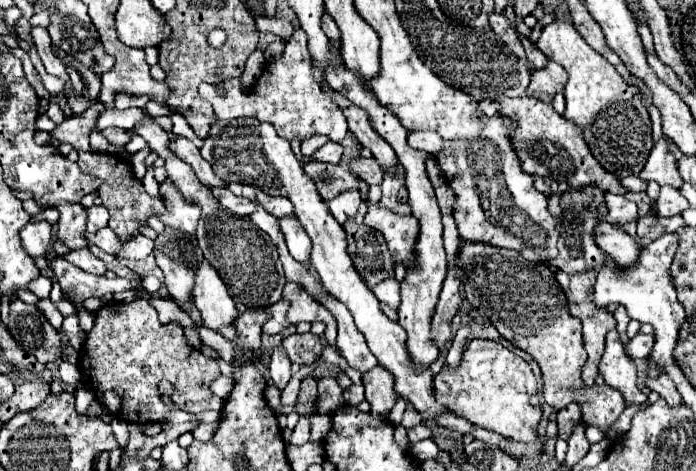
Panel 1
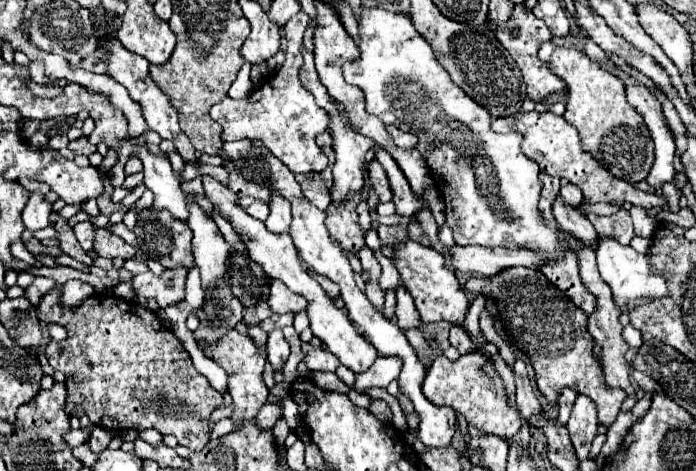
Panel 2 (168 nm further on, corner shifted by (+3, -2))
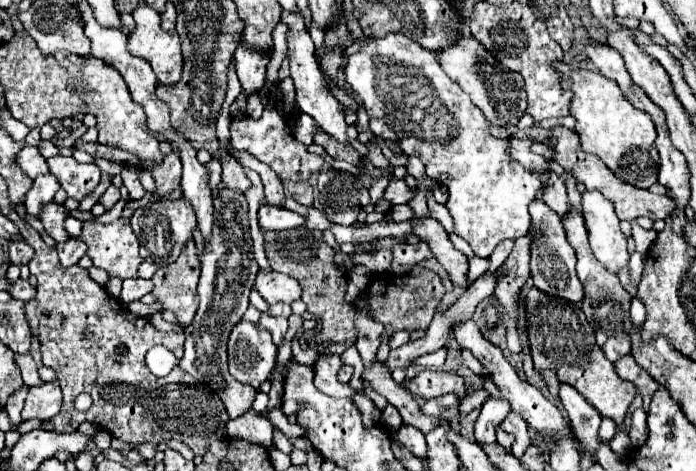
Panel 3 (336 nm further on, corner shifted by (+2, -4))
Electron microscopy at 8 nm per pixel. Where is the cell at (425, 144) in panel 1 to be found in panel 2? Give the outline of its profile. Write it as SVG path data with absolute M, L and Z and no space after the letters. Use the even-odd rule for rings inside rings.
M387 126L387 132L393 136L395 144L401 146L401 148L415 148L415 146L417 146L417 136L415 136L415 134L401 132L401 130L395 128L395 126Z

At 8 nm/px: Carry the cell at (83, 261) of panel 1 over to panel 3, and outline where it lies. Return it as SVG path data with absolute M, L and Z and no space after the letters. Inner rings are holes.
M50 202L48 206L42 208L40 212L40 222L44 224L44 230L56 240L56 242L66 242L70 236L64 228L64 222L68 218L68 210L64 206L58 206L56 202Z

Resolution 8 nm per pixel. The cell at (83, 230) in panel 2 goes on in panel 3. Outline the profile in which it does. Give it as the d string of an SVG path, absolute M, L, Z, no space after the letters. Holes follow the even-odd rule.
M70 238L64 244L56 244L56 250L60 254L60 264L62 266L72 266L86 254L88 248L86 248L86 242L82 242L78 238Z

